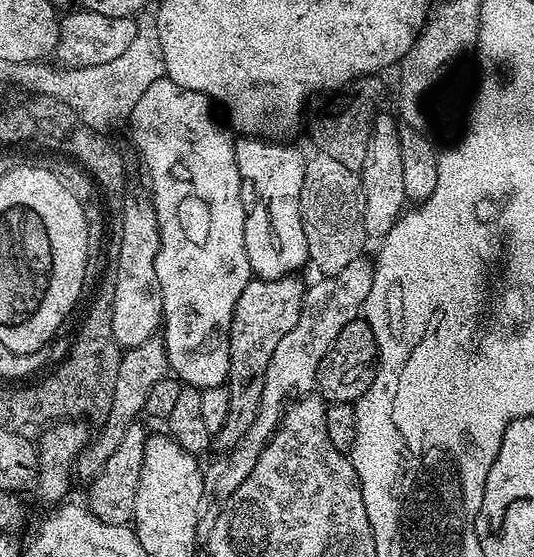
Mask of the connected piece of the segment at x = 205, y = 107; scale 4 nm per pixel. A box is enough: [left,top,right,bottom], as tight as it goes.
[128,75,252,389]

